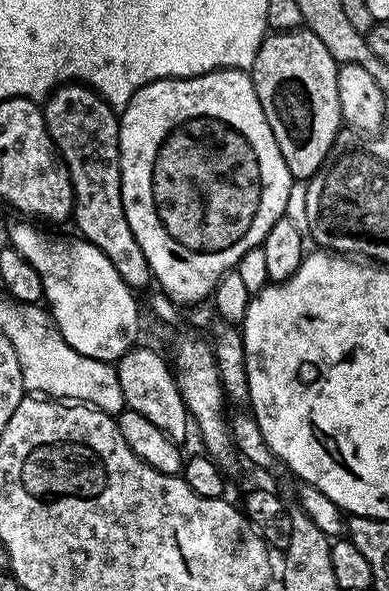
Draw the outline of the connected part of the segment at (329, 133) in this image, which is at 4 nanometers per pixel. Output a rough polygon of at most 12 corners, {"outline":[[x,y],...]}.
{"outline":[[307,28],[272,32],[250,68],[293,179],[342,133],[338,63]]}

